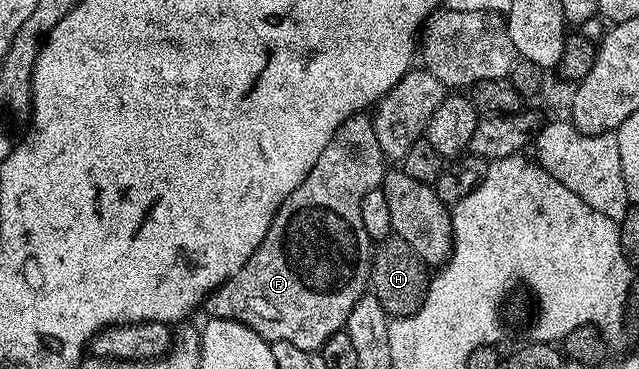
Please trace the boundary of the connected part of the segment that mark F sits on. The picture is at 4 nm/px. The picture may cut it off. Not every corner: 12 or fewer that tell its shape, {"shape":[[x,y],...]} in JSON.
{"shape":[[337,128],[255,255],[203,302],[320,351],[366,296],[387,158]]}

